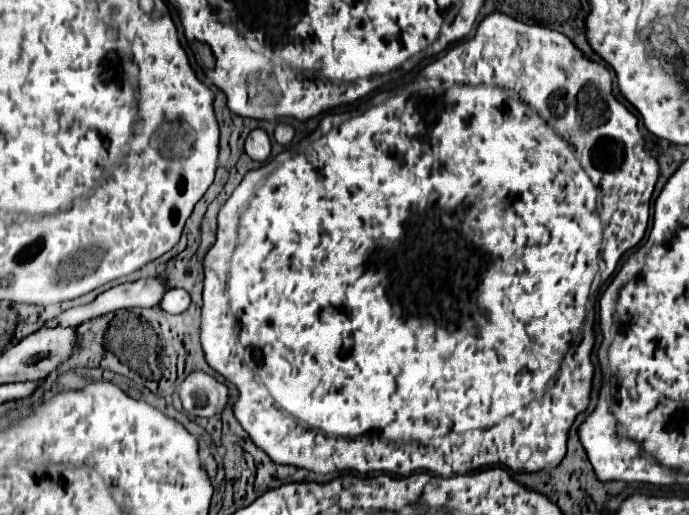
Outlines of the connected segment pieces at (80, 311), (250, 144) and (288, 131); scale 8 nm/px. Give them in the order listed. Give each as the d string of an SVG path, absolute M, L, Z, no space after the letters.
M147 278L147 280L137 280L131 284L119 284L103 294L99 294L93 302L77 308L69 308L61 312L59 316L47 320L43 328L57 328L57 326L81 326L83 322L89 322L97 316L117 312L123 308L153 308L159 304L163 294L167 292L165 280L163 278Z
M257 128L253 130L247 138L245 138L245 152L257 160L257 162L265 162L271 154L271 142L269 142L269 136L265 130Z
M279 122L277 124L277 128L275 128L275 140L279 142L279 144L283 144L283 146L287 146L291 140L293 140L293 128L291 128L291 124L285 124L285 122Z

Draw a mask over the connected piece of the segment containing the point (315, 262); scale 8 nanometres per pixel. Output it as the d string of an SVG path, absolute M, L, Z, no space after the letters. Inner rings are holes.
M491 12L479 22L473 38L453 46L445 56L427 64L420 76L429 81L416 78L418 92L413 82L396 88L387 102L369 106L363 114L333 126L325 136L311 142L307 148L301 148L293 158L290 158L289 149L277 155L272 159L279 158L277 168L257 190L263 192L263 196L253 196L251 200L251 192L237 188L221 206L217 214L217 240L225 238L225 234L235 234L235 230L237 236L235 248L231 250L231 264L227 264L227 294L215 298L213 292L217 290L209 288L219 286L215 280L221 278L205 274L203 280L201 346L205 362L235 384L237 400L231 404L233 416L253 444L257 444L257 448L275 464L321 474L351 470L359 474L387 472L399 476L409 476L415 470L429 470L437 476L455 476L499 464L513 472L555 468L565 458L567 438L575 418L587 410L591 400L595 374L591 362L595 307L588 306L588 312L585 312L591 282L597 270L601 270L606 281L617 268L621 256L645 236L649 202L659 178L659 164L645 150L637 116L613 96L611 72L605 64L589 60L567 36L563 36L563 32L539 24L523 24L507 14ZM431 80L436 86L440 84L438 89L428 86ZM399 142L401 154L405 148L409 158L393 156L399 152Z

